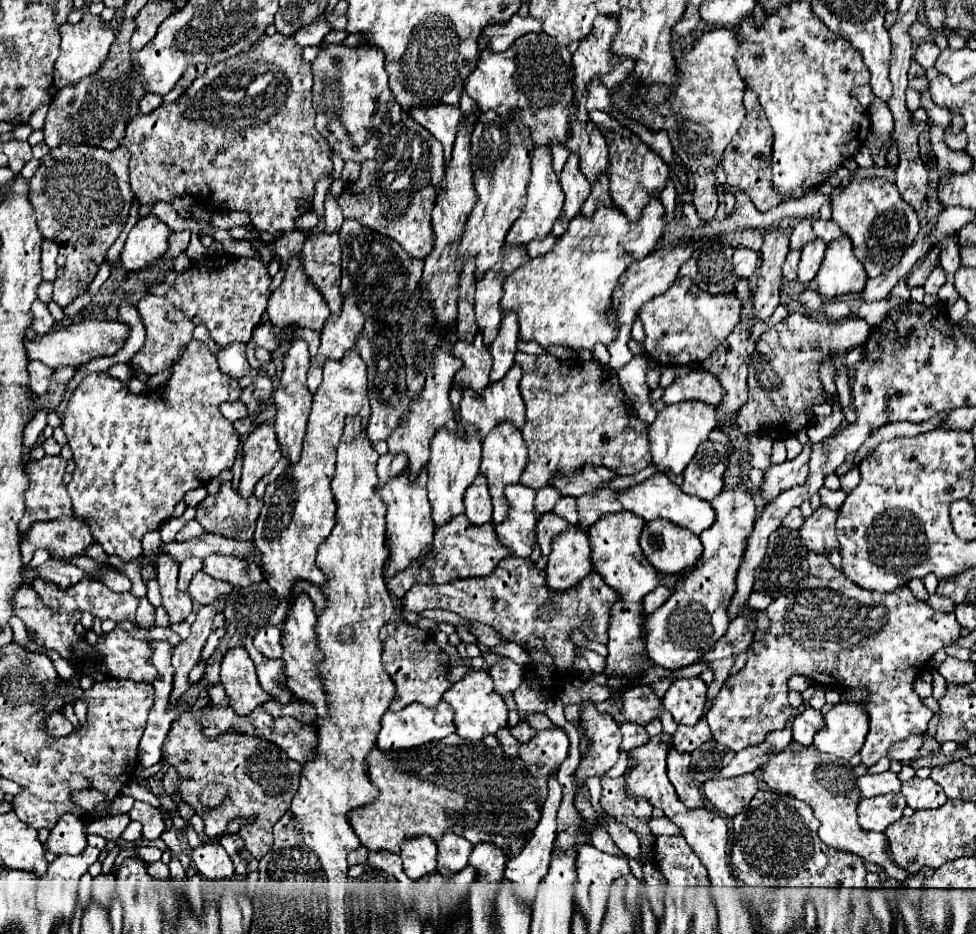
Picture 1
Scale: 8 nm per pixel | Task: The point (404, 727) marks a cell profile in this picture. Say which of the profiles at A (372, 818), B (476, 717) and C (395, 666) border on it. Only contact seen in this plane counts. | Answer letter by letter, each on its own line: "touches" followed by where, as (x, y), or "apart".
A: touches (413, 746)
B: touches (453, 713)
C: touches (415, 702)

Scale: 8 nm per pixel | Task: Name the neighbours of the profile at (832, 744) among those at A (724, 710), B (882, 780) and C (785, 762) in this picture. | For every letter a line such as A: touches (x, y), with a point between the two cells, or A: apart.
A: touches (868, 728)
B: apart
C: touches (835, 758)

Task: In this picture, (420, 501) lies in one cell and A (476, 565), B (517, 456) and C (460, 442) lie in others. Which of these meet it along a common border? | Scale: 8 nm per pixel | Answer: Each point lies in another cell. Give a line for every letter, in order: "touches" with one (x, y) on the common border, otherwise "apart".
A: touches (416, 558)
B: apart
C: touches (428, 498)

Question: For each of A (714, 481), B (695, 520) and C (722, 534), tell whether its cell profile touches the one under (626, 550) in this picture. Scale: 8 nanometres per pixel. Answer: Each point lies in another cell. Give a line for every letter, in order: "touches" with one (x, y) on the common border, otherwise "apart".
A: apart
B: touches (635, 514)
C: touches (644, 643)

